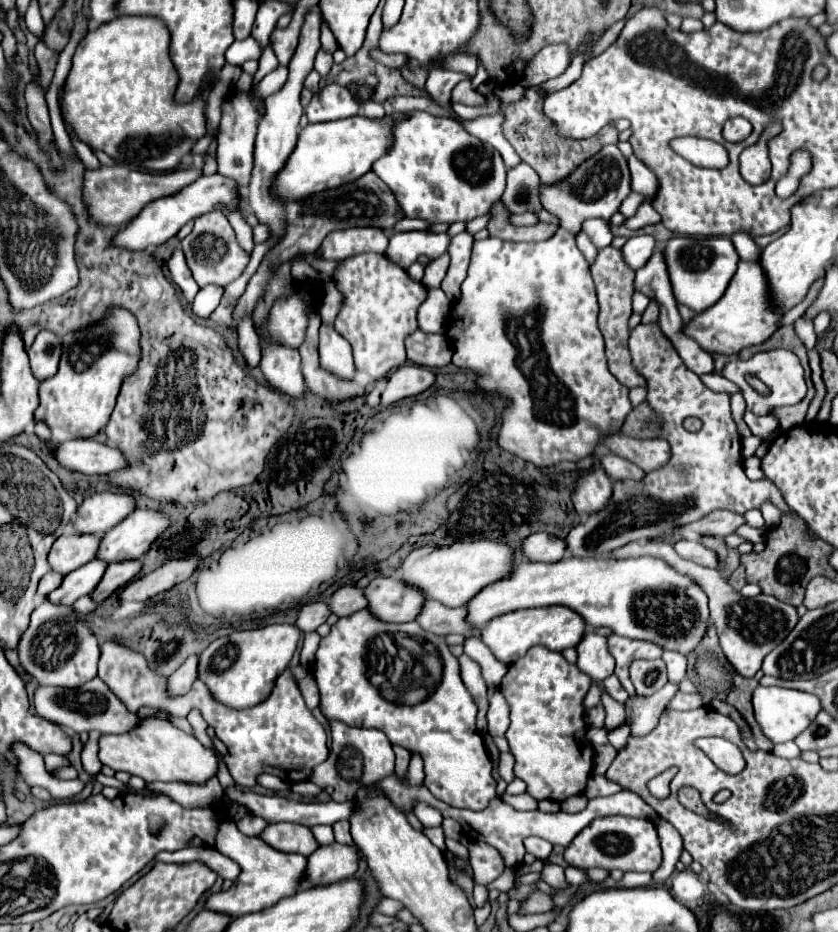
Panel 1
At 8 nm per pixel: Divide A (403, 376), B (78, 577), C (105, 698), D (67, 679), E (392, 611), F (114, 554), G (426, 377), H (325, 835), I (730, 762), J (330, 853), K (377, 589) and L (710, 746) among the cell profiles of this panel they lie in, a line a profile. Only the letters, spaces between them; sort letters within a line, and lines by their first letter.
A G
B
C
D
E K
F
H
I L
J

